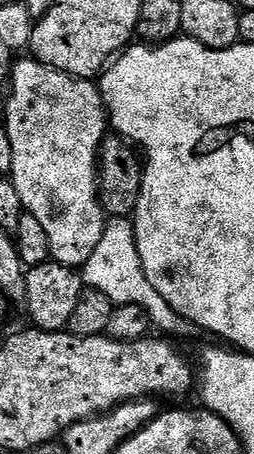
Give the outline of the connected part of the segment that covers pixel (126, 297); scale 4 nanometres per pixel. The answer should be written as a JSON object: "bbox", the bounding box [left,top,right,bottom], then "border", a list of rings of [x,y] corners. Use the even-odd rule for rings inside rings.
{"bbox":[82,217,205,340],"border":[[[125,217],[111,219],[104,228],[103,236],[97,249],[87,260],[82,269],[85,285],[105,294],[113,305],[138,305],[147,310],[147,316],[153,329],[163,335],[174,334],[188,340],[198,340],[205,337],[204,328],[190,322],[184,316],[177,314],[165,299],[151,286],[142,270],[141,256],[138,254],[135,225]]]}

